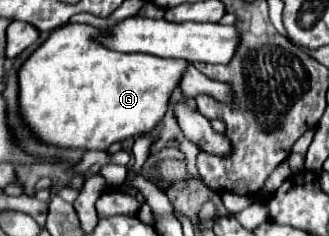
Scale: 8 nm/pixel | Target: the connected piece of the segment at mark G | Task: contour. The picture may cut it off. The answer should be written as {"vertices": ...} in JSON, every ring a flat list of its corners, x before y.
{"vertices":[[67,23,55,29,47,41,37,47,17,69,19,79,19,115,31,135,61,149,95,149,107,151,115,141,149,133,165,115,169,97,177,87,187,61,163,59,155,55,125,55,105,49,93,37,97,29,81,23]]}

